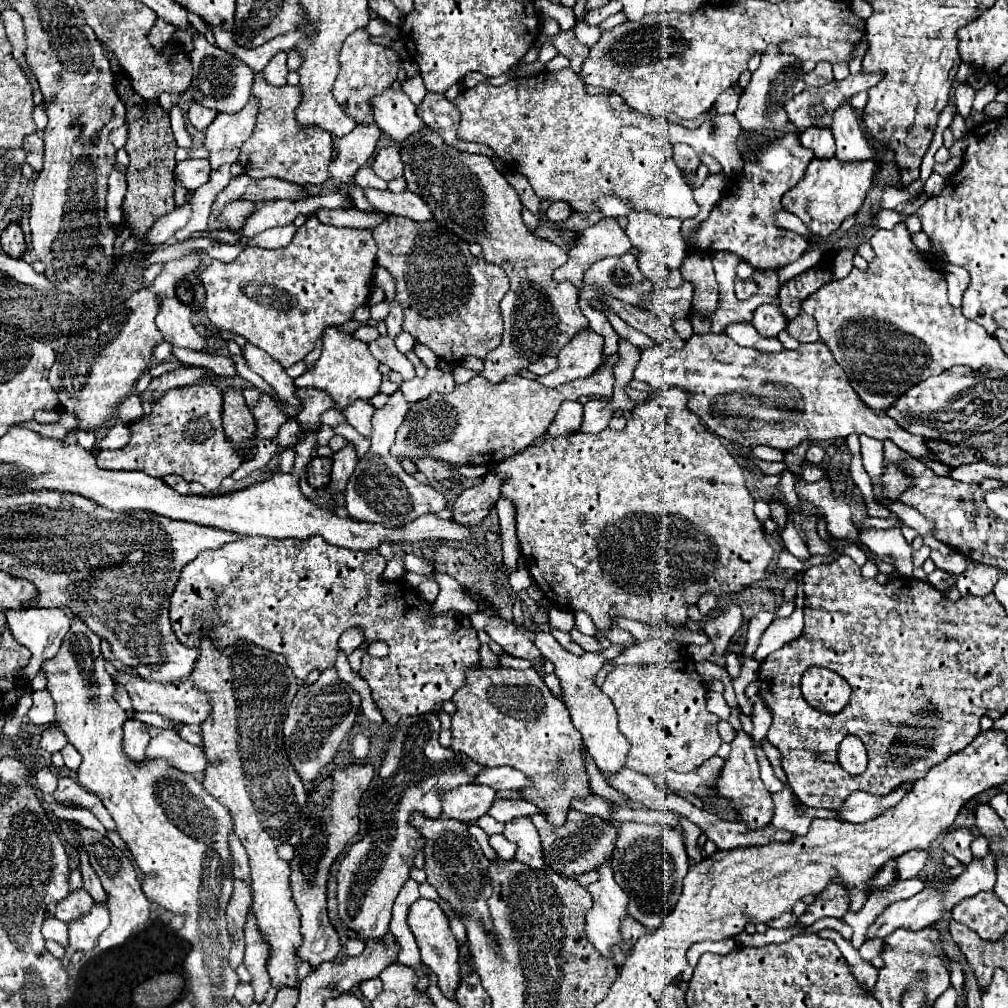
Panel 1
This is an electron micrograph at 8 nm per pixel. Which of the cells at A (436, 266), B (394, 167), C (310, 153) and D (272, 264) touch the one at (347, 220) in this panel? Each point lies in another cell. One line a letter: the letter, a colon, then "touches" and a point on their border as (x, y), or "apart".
A: touches (380, 222)
B: apart
C: apart
D: touches (339, 226)

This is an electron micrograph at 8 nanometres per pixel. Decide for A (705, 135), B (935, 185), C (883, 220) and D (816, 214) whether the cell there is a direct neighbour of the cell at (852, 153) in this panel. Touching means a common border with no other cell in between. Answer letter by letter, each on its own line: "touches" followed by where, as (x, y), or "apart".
A: apart
B: apart
C: apart
D: touches (854, 161)

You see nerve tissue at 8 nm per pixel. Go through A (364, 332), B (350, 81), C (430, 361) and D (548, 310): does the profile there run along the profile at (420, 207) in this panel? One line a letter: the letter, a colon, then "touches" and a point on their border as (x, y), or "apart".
A: apart
B: apart
C: apart
D: touches (423, 200)

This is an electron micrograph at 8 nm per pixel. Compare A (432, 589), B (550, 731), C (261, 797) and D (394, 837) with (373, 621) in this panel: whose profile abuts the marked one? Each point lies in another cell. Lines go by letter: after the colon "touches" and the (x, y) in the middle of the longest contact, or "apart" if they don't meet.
A: touches (422, 597)
B: touches (465, 679)
C: touches (240, 640)
D: touches (413, 715)

